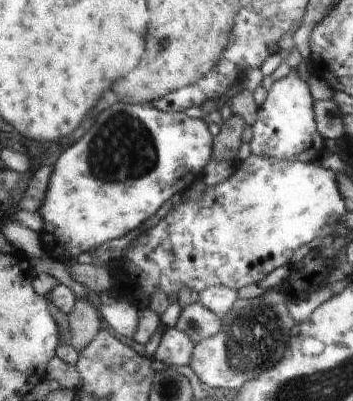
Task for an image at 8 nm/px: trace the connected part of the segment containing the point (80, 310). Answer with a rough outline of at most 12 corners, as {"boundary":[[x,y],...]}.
{"boundary":[[86,299],[68,315],[73,349],[79,353],[104,326]]}

